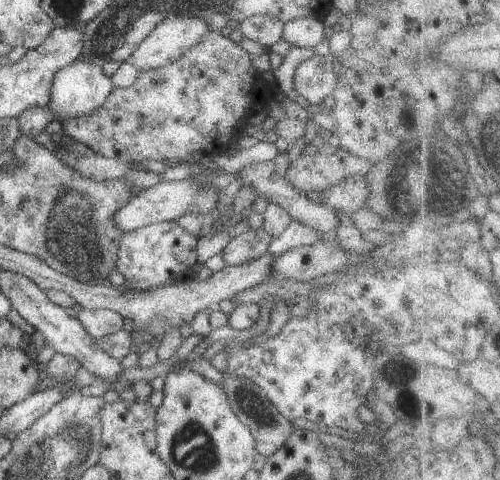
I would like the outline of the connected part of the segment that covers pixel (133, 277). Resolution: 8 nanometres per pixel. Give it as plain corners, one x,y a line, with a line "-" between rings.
171,220
151,224
126,232
118,251
118,272
124,276
130,289
151,290
176,283
192,270
197,261
197,237

